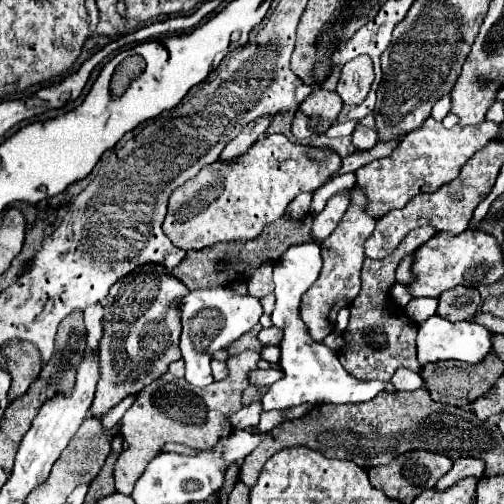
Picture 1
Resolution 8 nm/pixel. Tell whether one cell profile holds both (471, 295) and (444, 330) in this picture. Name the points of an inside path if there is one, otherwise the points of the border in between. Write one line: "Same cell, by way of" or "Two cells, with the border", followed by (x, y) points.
Two cells, with the border (436, 314), (439, 315), (439, 317), (443, 317), (443, 319), (448, 319), (452, 322), (474, 319)

